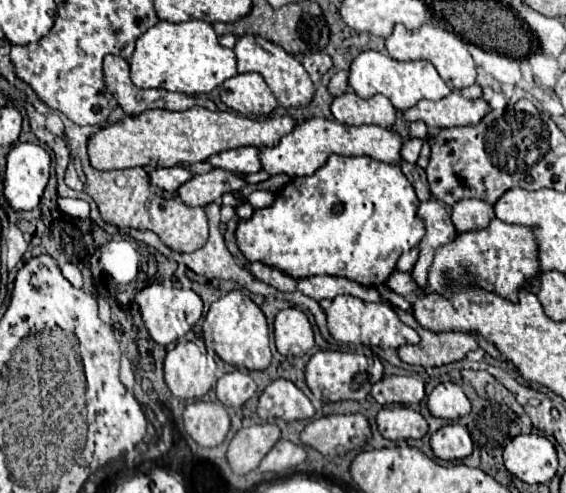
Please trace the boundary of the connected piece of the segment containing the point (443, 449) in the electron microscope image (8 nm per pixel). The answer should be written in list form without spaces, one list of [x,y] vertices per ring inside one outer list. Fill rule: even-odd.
[[[454,423],[438,429],[430,437],[430,447],[436,457],[444,461],[456,461],[468,457],[474,449],[474,443],[470,439],[470,433],[462,425]]]

